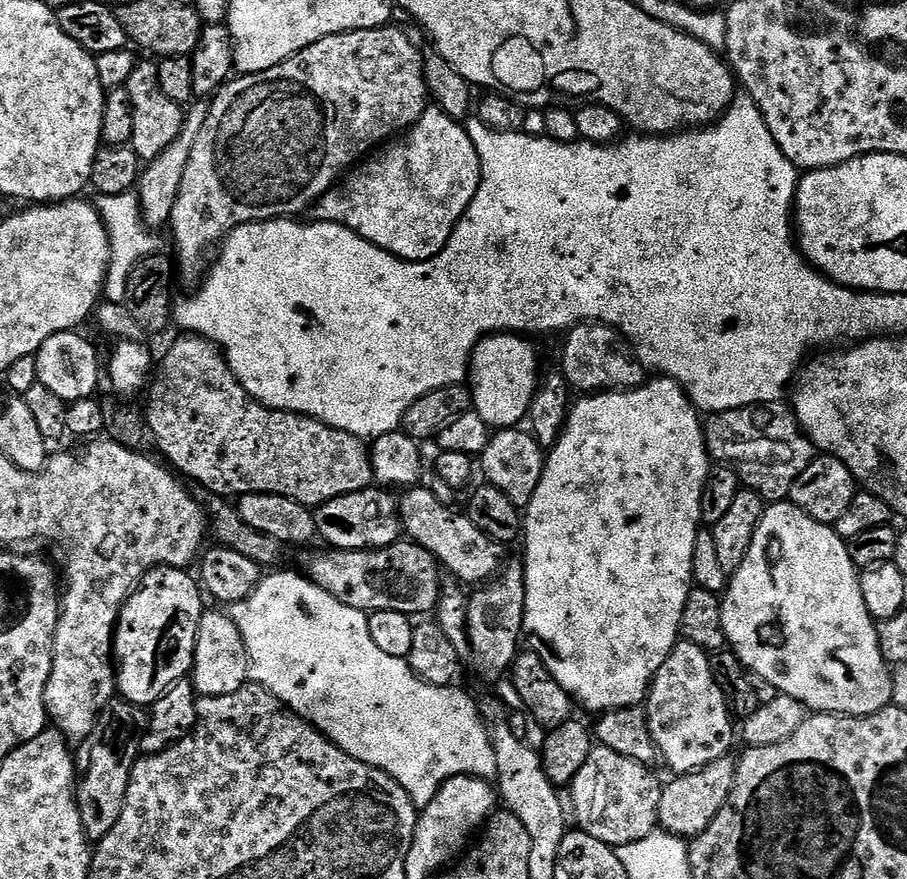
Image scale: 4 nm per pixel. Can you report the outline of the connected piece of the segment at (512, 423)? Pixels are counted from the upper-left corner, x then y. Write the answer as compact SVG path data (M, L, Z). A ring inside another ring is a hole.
M498 332L495 336L485 336L483 340L476 343L476 349L472 352L472 358L470 361L470 387L472 390L472 407L475 412L480 415L482 422L486 422L489 429L499 430L502 428L515 428L521 423L520 419L527 417L529 415L530 409L532 407L532 399L536 393L538 387L538 376L536 380L536 348L532 344L531 339L525 338L520 334L509 334L507 332Z

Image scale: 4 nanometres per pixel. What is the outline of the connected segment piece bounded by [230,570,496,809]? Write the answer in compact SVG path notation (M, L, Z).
M269 571L261 579L260 585L242 603L233 604L230 608L230 619L236 625L248 655L248 675L255 683L261 684L266 690L270 690L270 694L277 696L287 708L291 708L301 718L313 724L323 736L328 737L343 752L350 754L350 758L358 758L358 762L382 770L387 776L394 778L394 782L398 782L398 786L402 786L402 790L406 790L406 794L410 794L410 798L415 802L417 809L425 808L434 798L434 794L438 794L438 790L450 778L455 776L495 777L496 763L494 762L492 733L481 709L480 712L476 709L475 702L466 693L455 692L457 689L452 686L439 688L433 684L427 684L422 677L414 674L414 670L408 664L407 659L394 658L394 654L385 654L382 650L378 650L374 638L370 638L369 613L359 612L354 610L354 606L346 606L342 602L338 602L338 598L326 594L326 590L319 588L307 575L301 574L299 576L296 572L280 571Z

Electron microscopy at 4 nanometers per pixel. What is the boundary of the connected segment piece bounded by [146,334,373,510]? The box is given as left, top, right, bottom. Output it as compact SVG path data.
M195 334L181 337L169 346L146 392L146 419L155 447L160 447L159 455L181 477L197 480L195 483L199 487L225 498L249 496L255 492L278 494L313 510L319 504L330 502L330 498L354 494L373 483L372 457L365 441L326 426L321 420L300 416L297 412L279 412L259 404L238 382L223 351L212 341Z

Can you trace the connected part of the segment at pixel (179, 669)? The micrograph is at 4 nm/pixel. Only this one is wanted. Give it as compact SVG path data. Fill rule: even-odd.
M152 568L122 606L112 654L119 695L131 704L152 705L193 663L196 629L206 605L197 577L190 573L182 568ZM175 628L177 636L172 633Z

